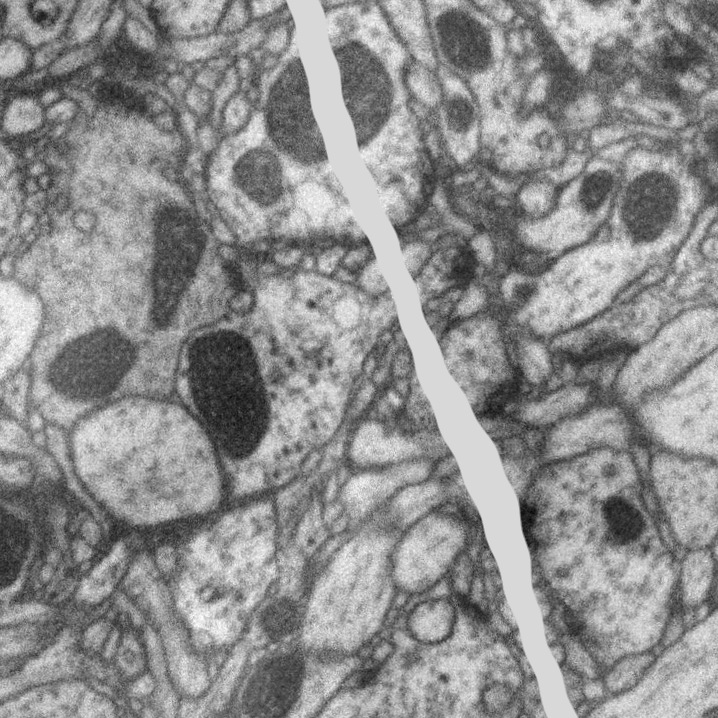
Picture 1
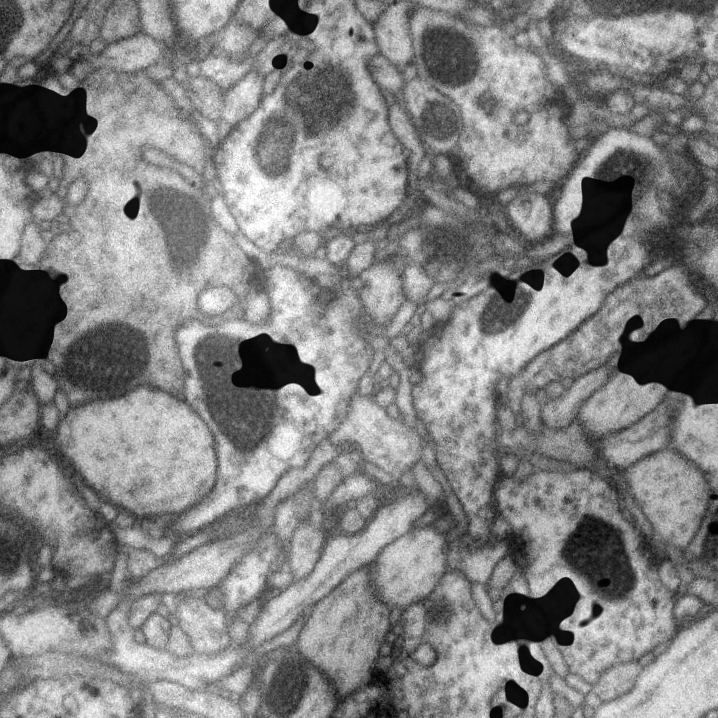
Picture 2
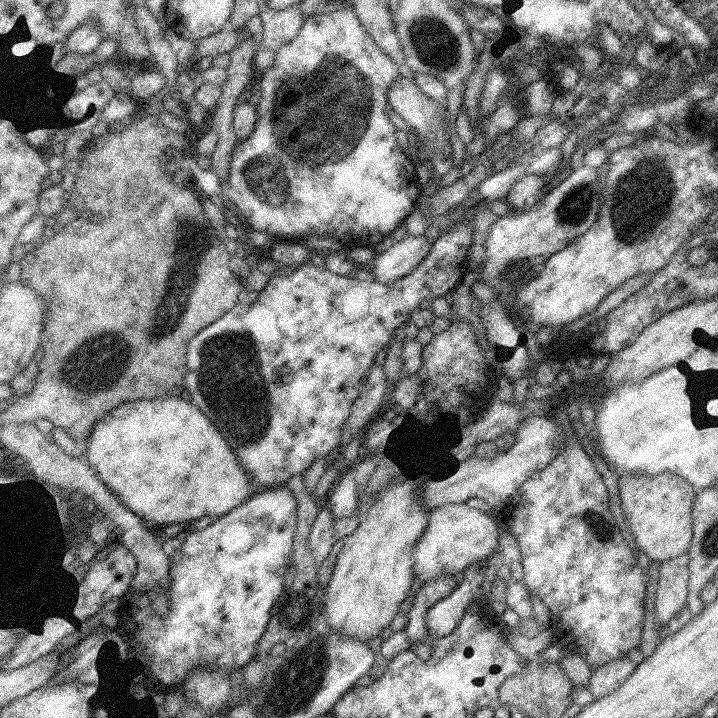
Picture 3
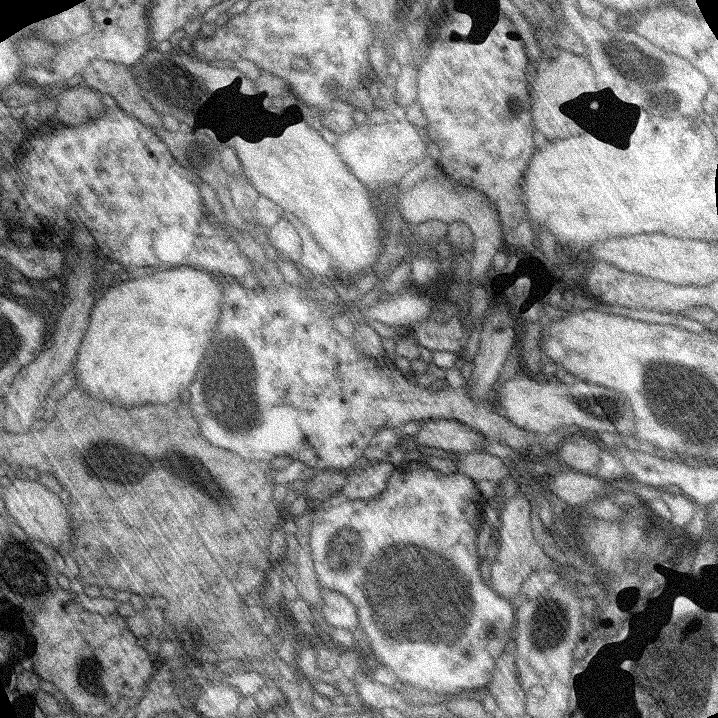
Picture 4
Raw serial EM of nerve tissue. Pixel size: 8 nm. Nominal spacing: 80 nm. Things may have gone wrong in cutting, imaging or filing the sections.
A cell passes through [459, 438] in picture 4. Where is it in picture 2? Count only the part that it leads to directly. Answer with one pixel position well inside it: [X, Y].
[382, 290]

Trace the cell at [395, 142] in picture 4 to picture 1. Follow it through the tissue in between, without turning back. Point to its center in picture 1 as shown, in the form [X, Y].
[429, 550]

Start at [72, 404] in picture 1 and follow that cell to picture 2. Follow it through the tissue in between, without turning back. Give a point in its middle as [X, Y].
[142, 248]

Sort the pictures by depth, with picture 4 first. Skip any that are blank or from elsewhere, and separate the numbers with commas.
4, 3, 1, 2

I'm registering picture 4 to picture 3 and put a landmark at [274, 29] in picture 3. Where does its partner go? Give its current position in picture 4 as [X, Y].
[412, 696]

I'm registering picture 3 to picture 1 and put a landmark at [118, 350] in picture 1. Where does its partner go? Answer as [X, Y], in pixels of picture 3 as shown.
[128, 347]

